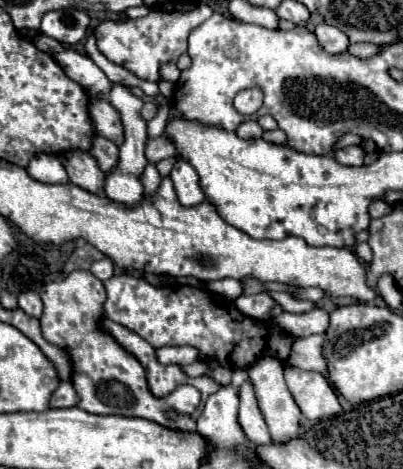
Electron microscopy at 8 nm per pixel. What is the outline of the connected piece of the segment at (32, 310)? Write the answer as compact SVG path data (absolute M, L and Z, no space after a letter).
M25 290L17 298L19 298L19 308L23 312L27 312L29 316L35 316L35 318L41 316L43 302L41 302L41 298L39 298L39 294L35 290Z

